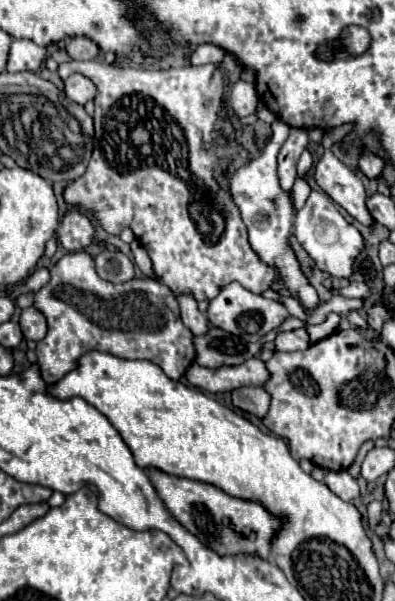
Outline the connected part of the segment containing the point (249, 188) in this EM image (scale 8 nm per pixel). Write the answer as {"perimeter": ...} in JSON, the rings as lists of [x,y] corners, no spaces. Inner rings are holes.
{"perimeter":[[[276,120],[272,124],[272,130],[274,130],[274,136],[266,144],[266,148],[260,152],[258,158],[252,158],[248,164],[238,168],[236,172],[226,174],[228,194],[230,194],[232,202],[238,206],[240,216],[248,228],[250,248],[256,252],[256,256],[264,264],[276,268],[276,272],[278,272],[276,280],[280,280],[284,284],[284,288],[292,294],[292,298],[296,298],[302,304],[304,310],[314,310],[318,306],[320,298],[318,298],[314,286],[310,286],[310,282],[302,270],[302,264],[290,246],[292,224],[294,224],[294,198],[292,198],[292,192],[286,192],[284,188],[280,188],[280,180],[276,174],[276,152],[280,150],[282,142],[286,140],[286,124],[282,120]]]}

